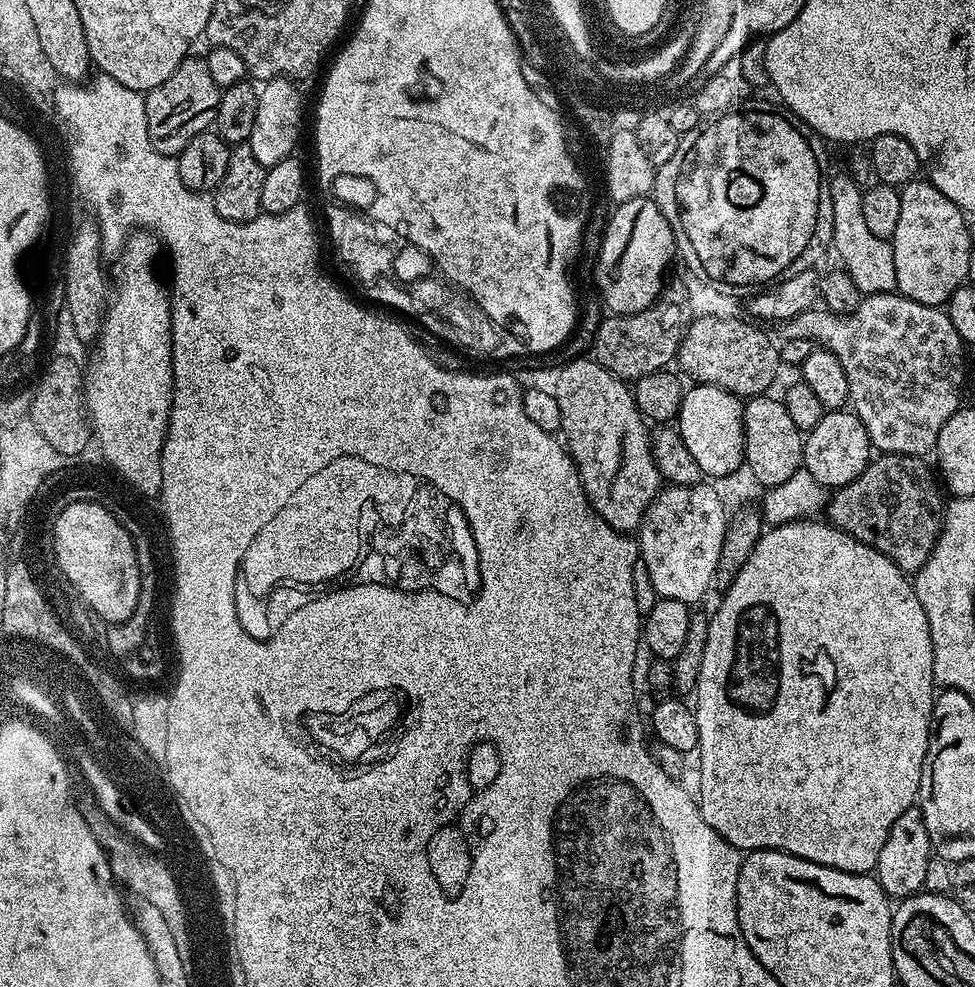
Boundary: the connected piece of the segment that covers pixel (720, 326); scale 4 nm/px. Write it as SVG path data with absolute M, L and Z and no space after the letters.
M697 315L680 343L678 364L684 367L683 375L693 376L695 383L718 386L741 398L767 393L782 370L780 348L772 345L771 338L762 329L755 328L760 326L744 320Z

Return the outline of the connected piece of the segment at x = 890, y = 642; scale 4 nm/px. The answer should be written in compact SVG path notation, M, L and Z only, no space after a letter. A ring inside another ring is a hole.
M809 518L807 520L795 520L789 524L777 524L769 527L760 537L760 541L754 546L750 558L746 558L746 566L738 570L734 582L719 597L720 605L716 613L711 613L708 622L708 633L706 634L706 654L702 654L702 670L704 676L698 678L698 746L700 753L704 756L704 785L701 786L699 806L700 816L706 826L720 835L727 844L733 844L735 848L745 853L757 851L762 848L769 848L775 852L794 854L803 860L809 860L822 866L837 868L843 872L859 872L868 874L873 871L878 862L878 854L882 854L882 845L898 822L902 814L906 814L908 808L917 803L920 794L920 783L922 782L922 766L926 762L926 750L928 749L928 735L932 729L932 703L938 695L938 685L934 678L934 650L932 649L932 635L930 634L930 622L926 622L926 610L922 610L922 602L918 602L918 594L913 581L903 572L886 554L858 542L850 534L846 534L841 528L825 522L820 518Z

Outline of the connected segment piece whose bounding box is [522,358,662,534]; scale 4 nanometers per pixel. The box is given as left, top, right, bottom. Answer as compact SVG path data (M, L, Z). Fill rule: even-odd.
M577 358L547 367L536 368L533 372L526 373L522 376L523 383L528 388L546 390L546 394L550 394L554 402L558 402L562 440L569 456L576 463L589 504L616 532L635 533L642 522L644 511L652 505L660 492L662 477L656 459L652 457L649 425L634 402L632 388L592 358Z

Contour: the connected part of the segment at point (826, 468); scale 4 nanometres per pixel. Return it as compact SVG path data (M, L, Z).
M828 410L804 436L804 462L802 467L814 474L814 482L824 488L835 490L854 482L862 470L866 470L868 461L873 459L874 449L866 434L866 426L851 410Z

